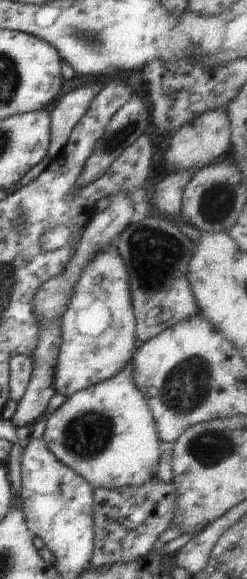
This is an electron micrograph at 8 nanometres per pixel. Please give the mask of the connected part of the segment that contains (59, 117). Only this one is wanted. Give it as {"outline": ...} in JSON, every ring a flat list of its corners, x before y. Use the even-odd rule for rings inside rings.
{"outline":[[81,86,65,94,51,106,50,143,47,156,50,160,64,155,64,148,69,145,70,134,74,126,87,112,90,100,96,95,95,86]]}

